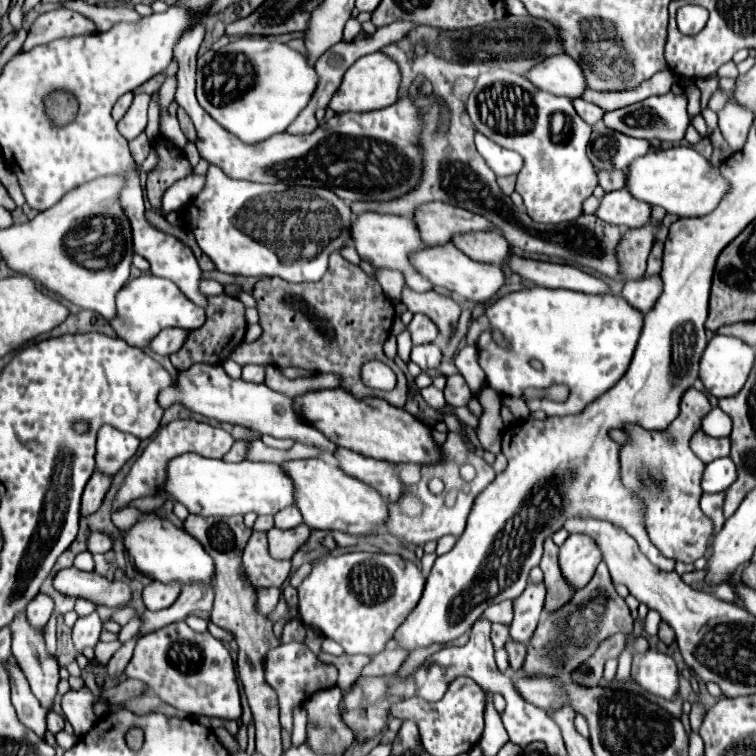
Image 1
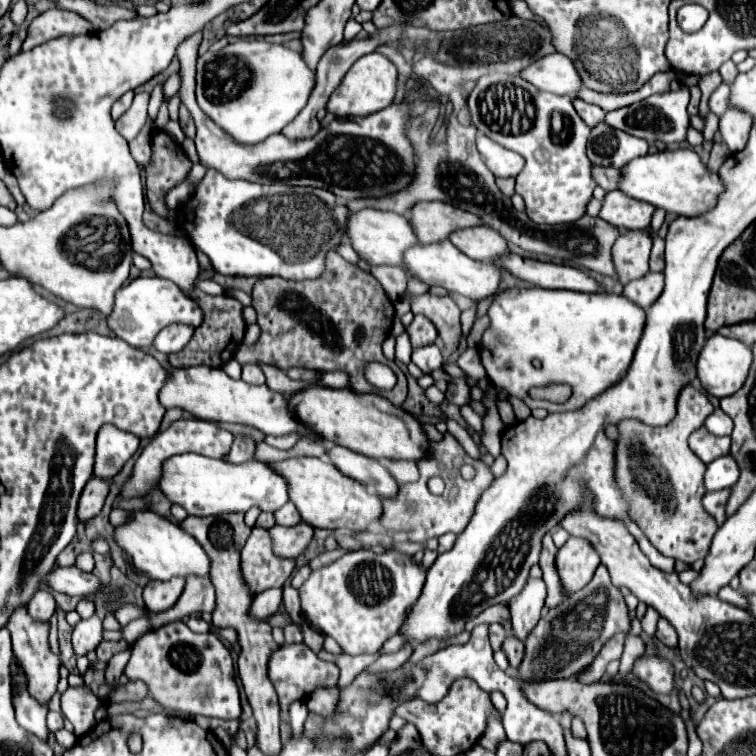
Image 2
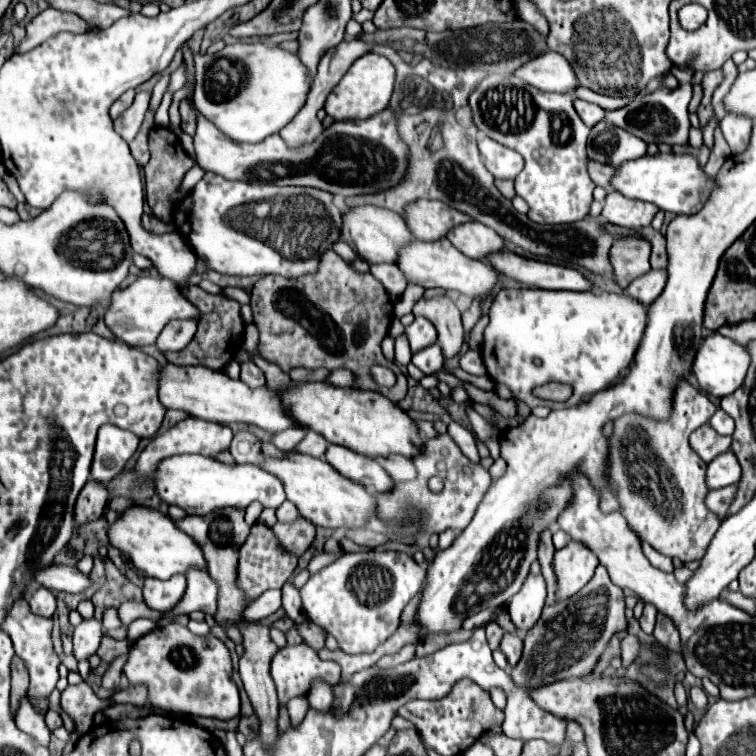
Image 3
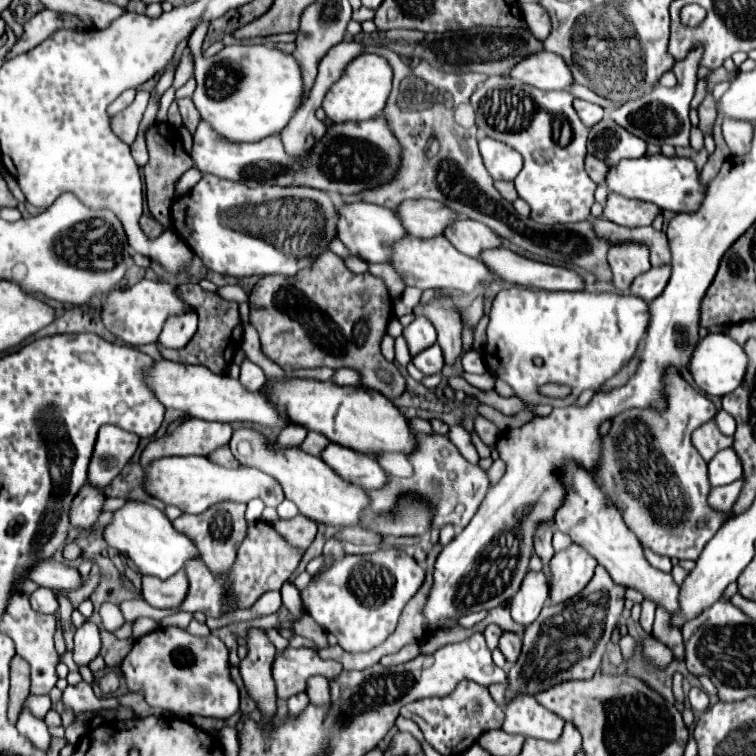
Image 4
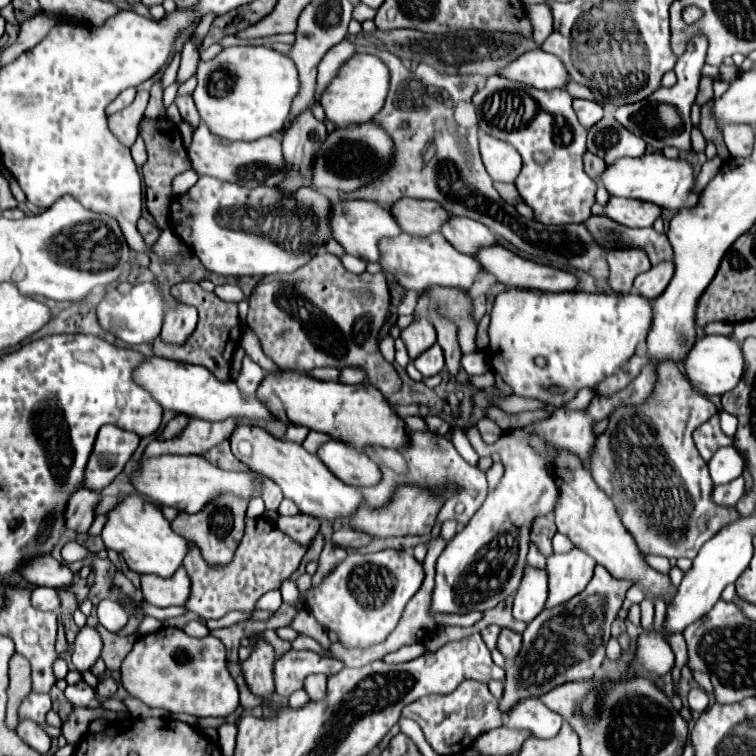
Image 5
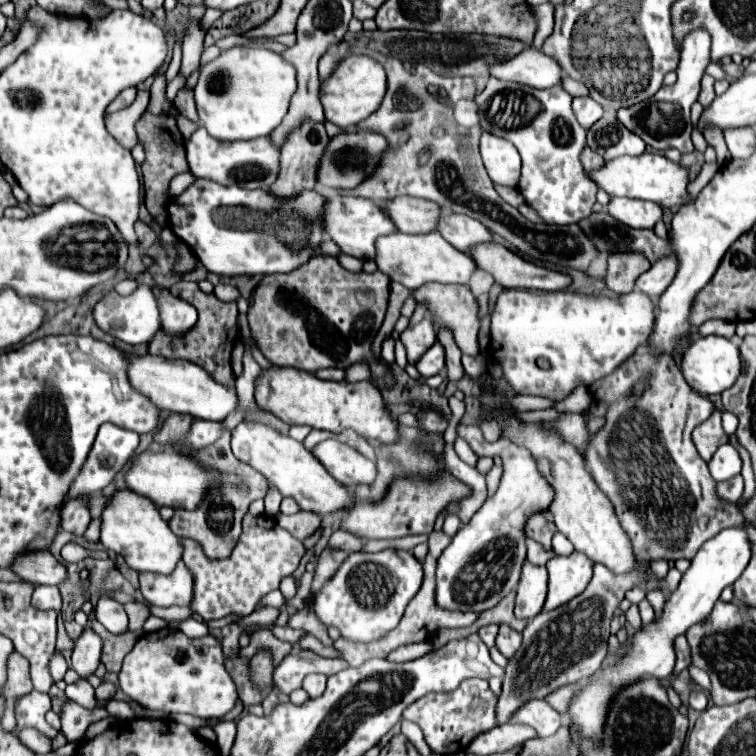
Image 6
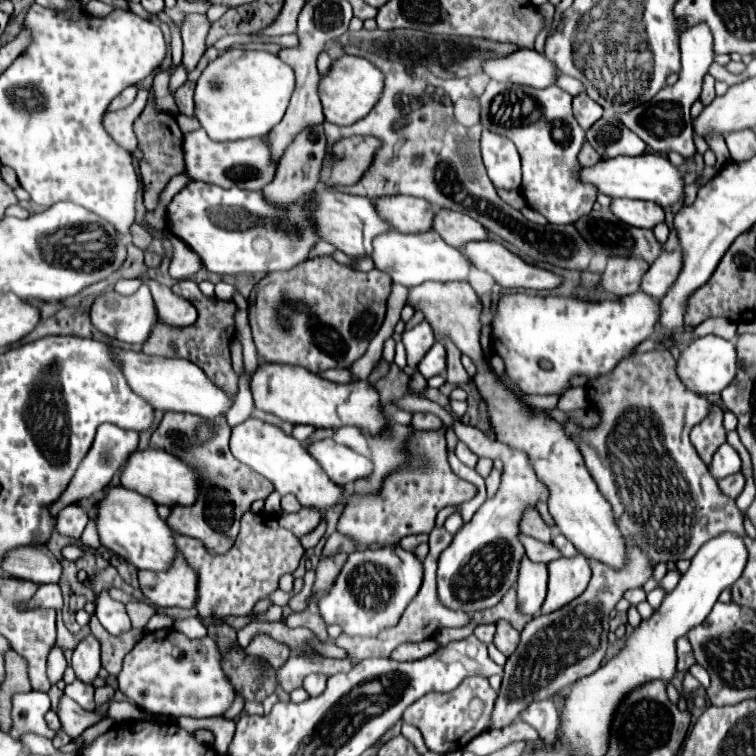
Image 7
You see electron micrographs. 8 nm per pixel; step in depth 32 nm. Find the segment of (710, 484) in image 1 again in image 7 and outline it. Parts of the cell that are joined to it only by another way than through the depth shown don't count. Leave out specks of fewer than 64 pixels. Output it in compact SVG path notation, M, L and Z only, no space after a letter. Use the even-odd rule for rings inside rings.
M722 444L722 446L716 450L714 460L712 460L712 464L710 464L710 472L712 472L712 476L714 476L716 480L726 478L726 476L730 476L730 474L736 474L736 472L740 472L740 468L742 468L740 456L738 456L738 452L736 452L730 444Z

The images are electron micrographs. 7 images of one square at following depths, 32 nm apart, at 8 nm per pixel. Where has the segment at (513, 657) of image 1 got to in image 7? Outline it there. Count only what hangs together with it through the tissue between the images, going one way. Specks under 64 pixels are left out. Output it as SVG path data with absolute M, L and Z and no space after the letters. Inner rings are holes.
M498 620L498 622L496 622L494 644L496 644L496 648L498 648L502 654L510 656L512 648L516 648L518 640L520 640L520 632L514 630L510 622L506 622L506 620Z

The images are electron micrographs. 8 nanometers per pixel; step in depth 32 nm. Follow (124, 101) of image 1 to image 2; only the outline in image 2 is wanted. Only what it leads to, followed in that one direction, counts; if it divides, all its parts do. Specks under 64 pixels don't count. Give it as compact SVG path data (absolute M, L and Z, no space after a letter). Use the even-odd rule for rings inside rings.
M128 90L124 96L120 96L120 98L114 102L114 106L112 106L112 118L114 118L114 120L118 120L118 118L130 108L132 98L134 98L134 92Z

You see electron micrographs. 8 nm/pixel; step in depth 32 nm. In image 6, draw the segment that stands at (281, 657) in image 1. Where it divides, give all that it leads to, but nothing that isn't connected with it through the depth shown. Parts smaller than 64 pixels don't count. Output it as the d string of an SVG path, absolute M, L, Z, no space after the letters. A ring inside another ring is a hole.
M304 650L300 654L288 654L280 666L274 668L274 684L280 692L290 694L296 688L302 688L304 676L312 672L320 672L326 676L332 676L340 670L348 668L346 660L330 660L322 658L310 650Z

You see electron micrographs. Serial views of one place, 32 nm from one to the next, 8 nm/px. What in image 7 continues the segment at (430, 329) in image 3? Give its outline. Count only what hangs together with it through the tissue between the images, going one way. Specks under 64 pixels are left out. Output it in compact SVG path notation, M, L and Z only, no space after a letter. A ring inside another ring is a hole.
M420 322L402 334L402 342L408 352L408 366L416 368L420 360L426 356L426 352L432 348L434 332L426 322Z

